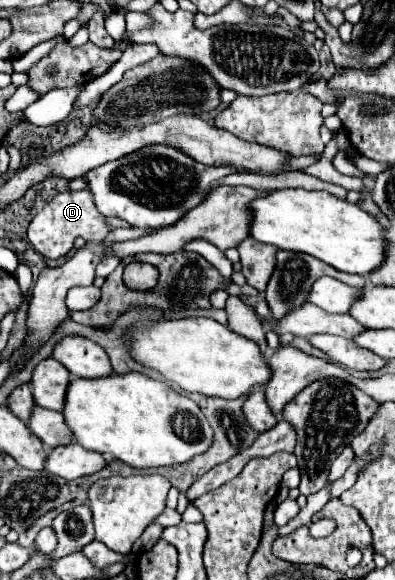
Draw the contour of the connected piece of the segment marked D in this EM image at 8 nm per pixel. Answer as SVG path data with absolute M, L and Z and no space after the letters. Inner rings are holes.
M77 190L77 192L61 192L55 196L29 224L27 238L29 244L45 258L61 258L65 256L71 248L77 236L85 240L103 240L111 232L105 216L97 212L97 206L93 204L93 194L89 190Z

